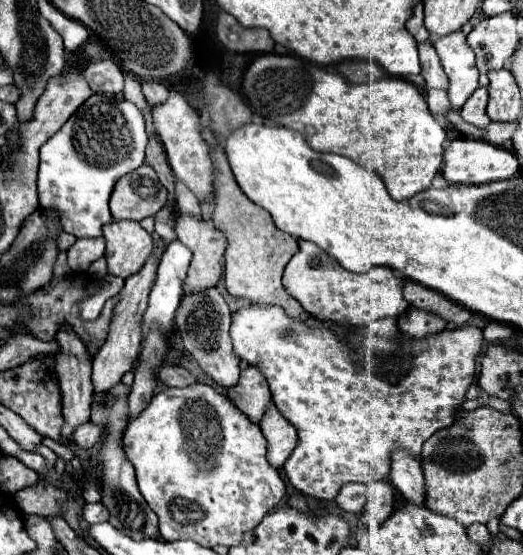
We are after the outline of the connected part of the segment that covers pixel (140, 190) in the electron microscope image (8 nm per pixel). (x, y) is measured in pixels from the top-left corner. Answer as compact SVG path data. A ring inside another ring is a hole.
M149 164L125 174L111 194L115 220L143 220L167 204L167 190Z

